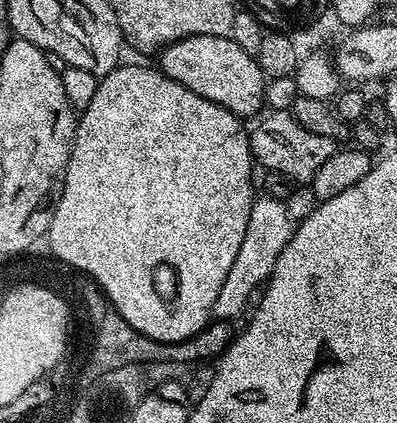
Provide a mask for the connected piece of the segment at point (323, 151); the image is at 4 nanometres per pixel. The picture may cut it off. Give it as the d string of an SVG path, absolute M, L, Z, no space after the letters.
M272 110L268 112L268 115L266 114L259 119L261 122L256 127L251 127L250 130L253 159L259 165L261 162L265 171L273 170L290 176L293 183L311 183L318 168L322 168L322 164L326 164L326 160L330 160L330 156L334 156L338 142L332 138L307 131L287 110Z

